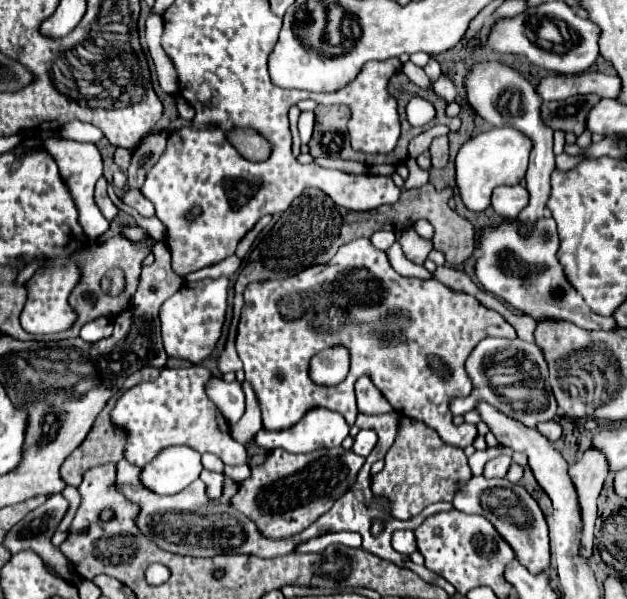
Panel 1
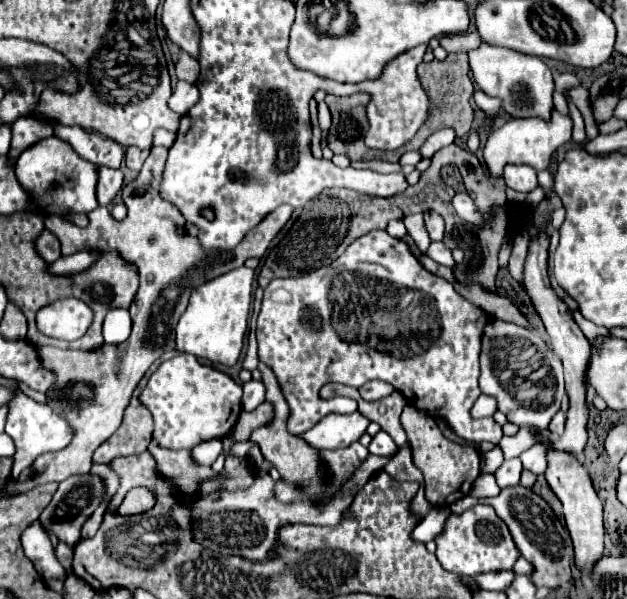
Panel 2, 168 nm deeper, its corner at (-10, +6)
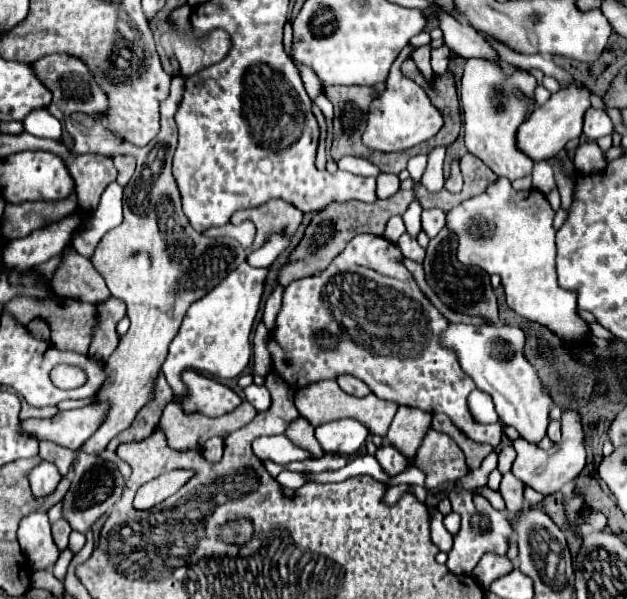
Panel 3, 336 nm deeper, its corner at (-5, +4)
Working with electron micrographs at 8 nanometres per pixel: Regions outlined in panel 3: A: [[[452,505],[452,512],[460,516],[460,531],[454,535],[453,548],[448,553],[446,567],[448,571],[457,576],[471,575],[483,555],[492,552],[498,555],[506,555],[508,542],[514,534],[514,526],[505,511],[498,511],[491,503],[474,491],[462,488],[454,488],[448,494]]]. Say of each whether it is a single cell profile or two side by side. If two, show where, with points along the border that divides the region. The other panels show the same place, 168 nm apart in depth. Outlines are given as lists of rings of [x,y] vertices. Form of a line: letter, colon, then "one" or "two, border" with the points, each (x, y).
A: one

